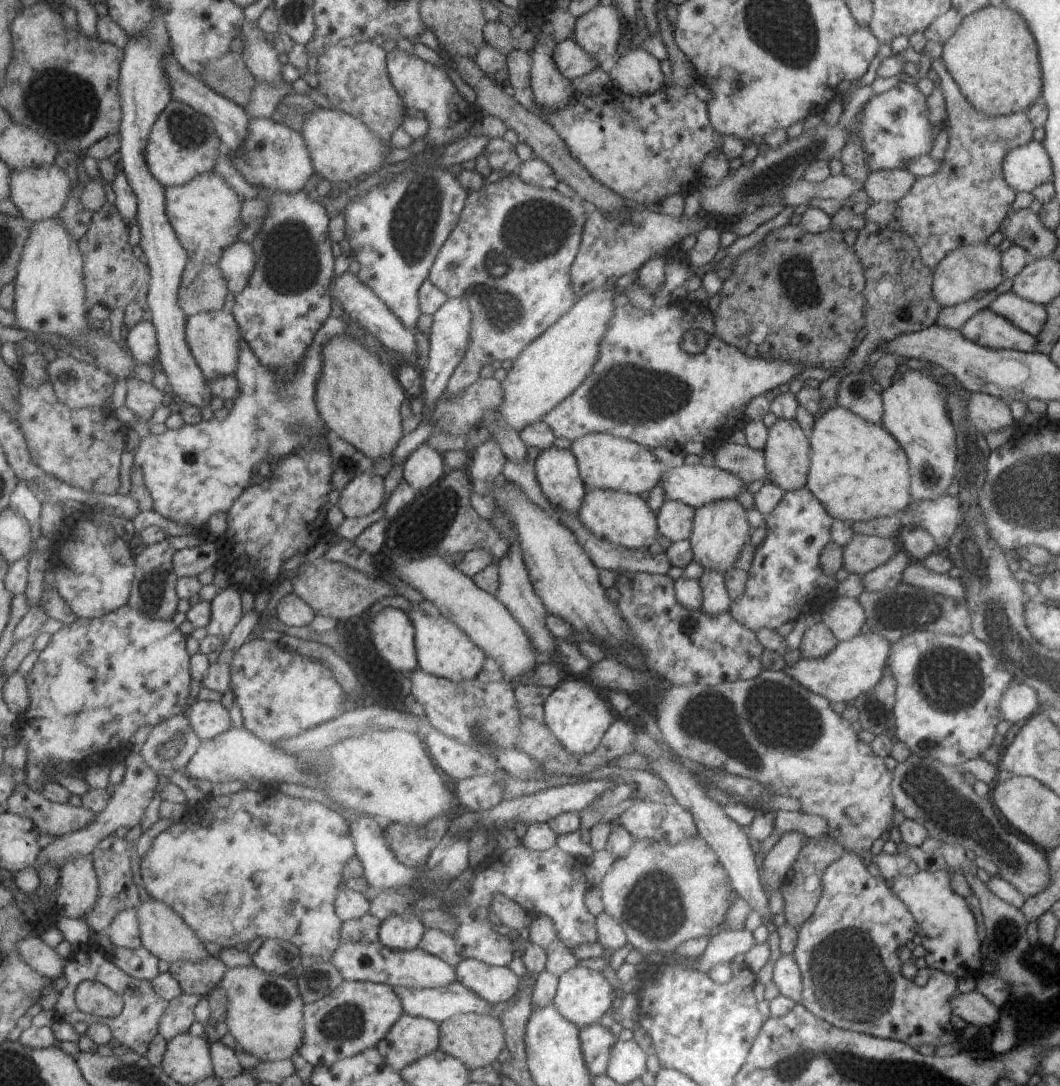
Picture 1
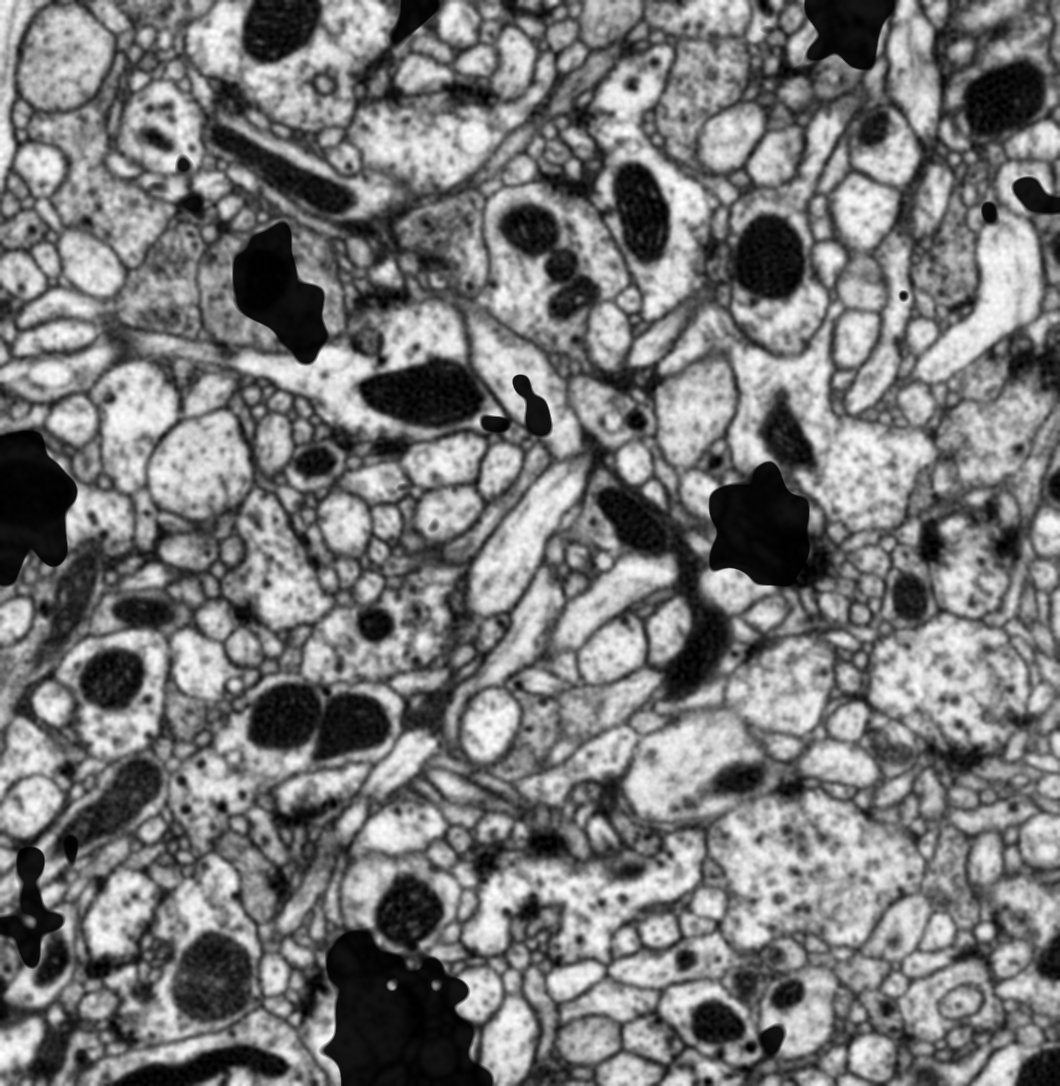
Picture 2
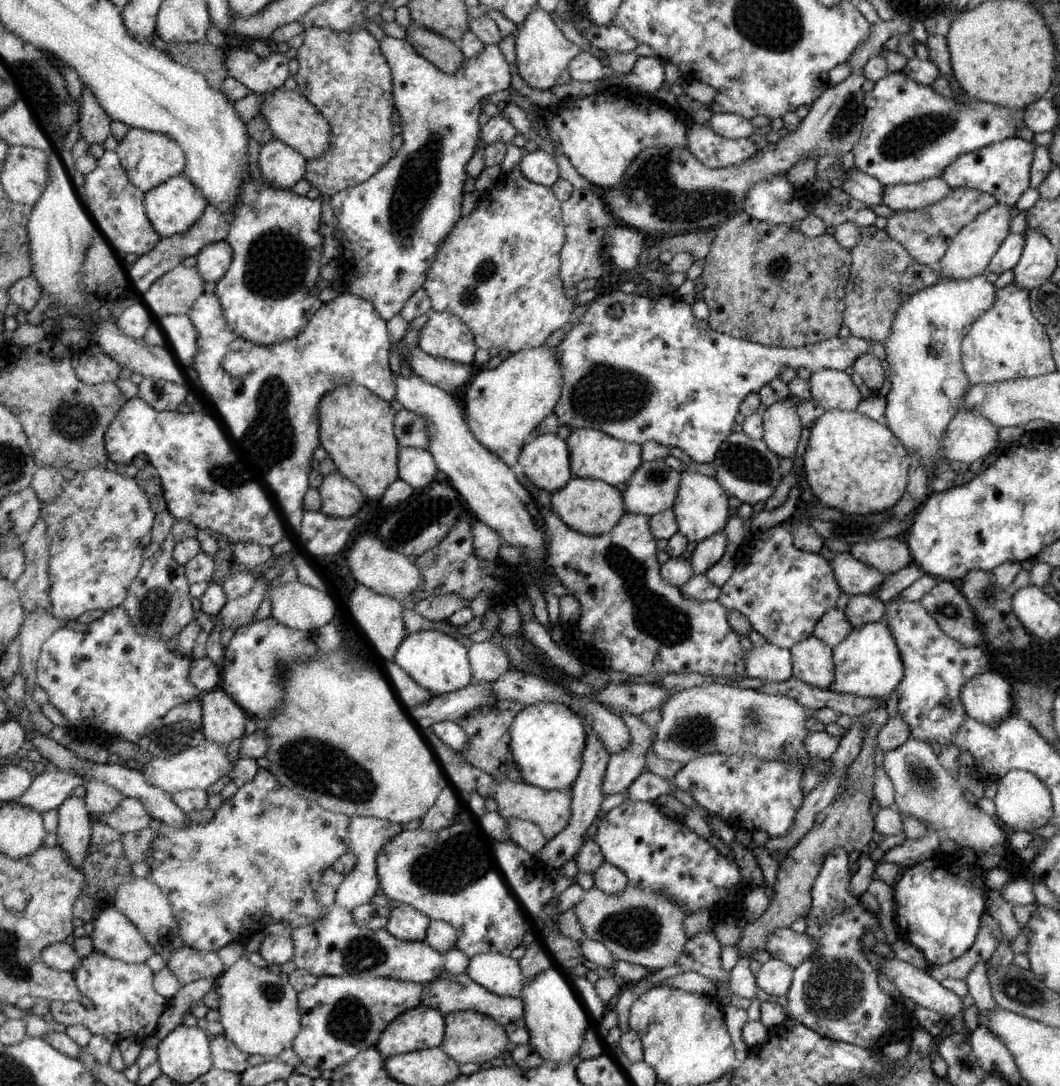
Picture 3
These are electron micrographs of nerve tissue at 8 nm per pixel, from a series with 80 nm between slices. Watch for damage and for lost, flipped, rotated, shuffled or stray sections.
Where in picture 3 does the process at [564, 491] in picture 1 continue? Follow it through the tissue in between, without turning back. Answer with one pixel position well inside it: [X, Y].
[547, 460]

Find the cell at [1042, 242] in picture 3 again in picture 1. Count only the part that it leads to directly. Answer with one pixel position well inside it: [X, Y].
[1043, 280]

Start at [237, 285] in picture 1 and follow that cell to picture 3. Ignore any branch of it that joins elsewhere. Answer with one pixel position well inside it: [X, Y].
[215, 261]

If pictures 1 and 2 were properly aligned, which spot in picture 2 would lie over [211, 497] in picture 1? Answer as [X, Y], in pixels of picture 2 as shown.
[848, 497]

